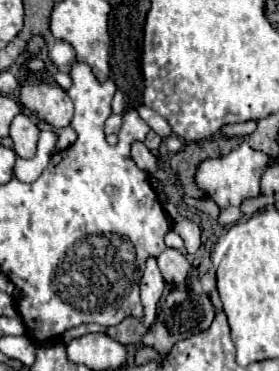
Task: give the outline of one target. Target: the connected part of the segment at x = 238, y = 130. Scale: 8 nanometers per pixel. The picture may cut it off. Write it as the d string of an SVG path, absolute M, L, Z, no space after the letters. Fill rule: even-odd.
M244 121L244 123L234 123L234 125L226 125L222 129L222 135L226 137L246 137L256 129L256 121Z

